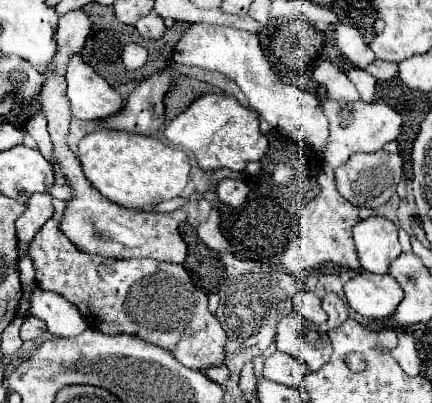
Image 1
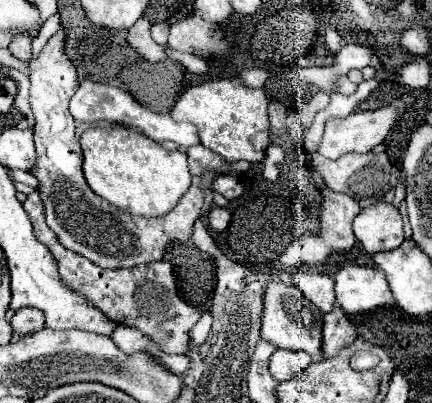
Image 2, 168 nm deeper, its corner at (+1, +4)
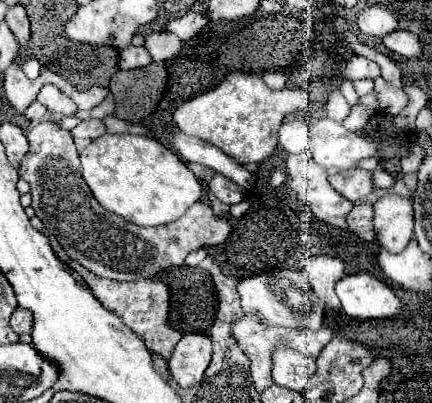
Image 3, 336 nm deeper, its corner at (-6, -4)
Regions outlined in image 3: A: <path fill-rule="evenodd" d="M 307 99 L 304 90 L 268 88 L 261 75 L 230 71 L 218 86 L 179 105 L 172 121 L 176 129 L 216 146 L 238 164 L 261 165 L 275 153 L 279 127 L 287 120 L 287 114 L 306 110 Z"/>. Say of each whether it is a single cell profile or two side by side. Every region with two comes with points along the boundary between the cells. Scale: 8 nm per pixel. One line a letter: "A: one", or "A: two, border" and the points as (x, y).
A: one

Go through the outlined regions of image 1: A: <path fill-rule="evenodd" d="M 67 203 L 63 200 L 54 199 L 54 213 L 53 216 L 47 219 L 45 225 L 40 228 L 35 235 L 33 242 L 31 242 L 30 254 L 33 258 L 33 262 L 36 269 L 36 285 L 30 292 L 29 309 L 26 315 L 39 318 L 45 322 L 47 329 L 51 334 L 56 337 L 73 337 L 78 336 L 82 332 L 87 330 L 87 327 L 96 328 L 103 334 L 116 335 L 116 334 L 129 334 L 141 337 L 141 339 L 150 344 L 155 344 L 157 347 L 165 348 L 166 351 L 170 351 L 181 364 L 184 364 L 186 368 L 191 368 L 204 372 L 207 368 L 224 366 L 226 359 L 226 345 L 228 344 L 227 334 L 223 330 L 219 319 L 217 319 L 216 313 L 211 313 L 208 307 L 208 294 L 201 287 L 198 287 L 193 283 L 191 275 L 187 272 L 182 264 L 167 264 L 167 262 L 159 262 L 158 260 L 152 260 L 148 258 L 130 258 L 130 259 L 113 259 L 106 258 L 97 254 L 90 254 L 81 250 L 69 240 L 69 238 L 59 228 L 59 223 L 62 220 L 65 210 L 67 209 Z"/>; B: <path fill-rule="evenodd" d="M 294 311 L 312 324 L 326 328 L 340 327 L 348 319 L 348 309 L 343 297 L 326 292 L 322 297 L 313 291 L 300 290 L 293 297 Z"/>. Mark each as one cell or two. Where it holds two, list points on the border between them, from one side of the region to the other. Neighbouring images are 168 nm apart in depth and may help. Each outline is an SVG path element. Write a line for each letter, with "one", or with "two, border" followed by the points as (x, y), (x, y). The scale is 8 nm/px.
A: two, border (35, 287), (38, 286), (42, 289), (60, 293), (76, 308), (88, 326)
B: two, border (322, 297), (321, 306), (327, 317), (325, 324)

